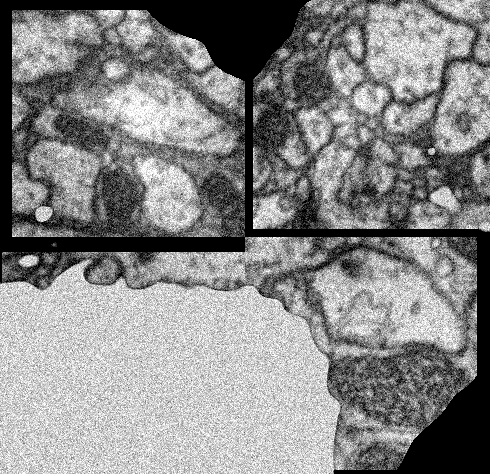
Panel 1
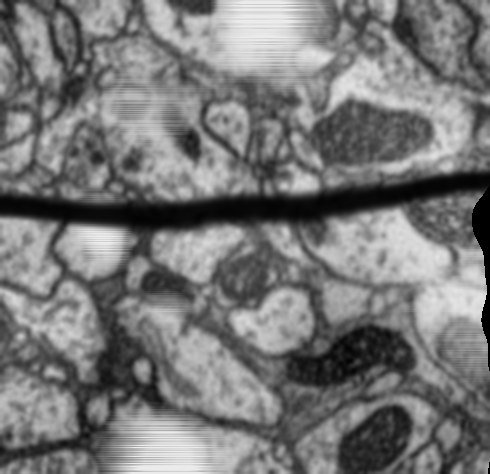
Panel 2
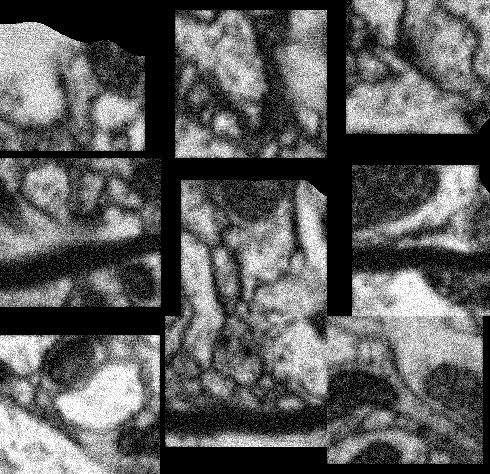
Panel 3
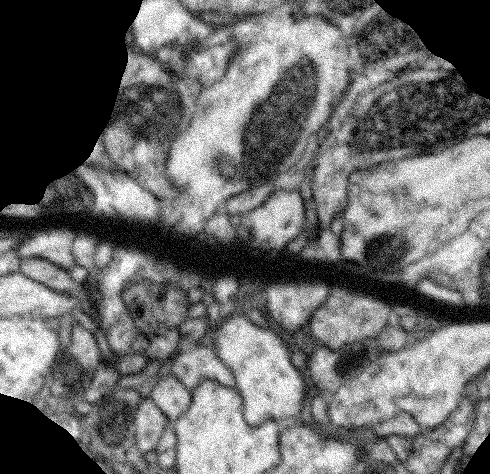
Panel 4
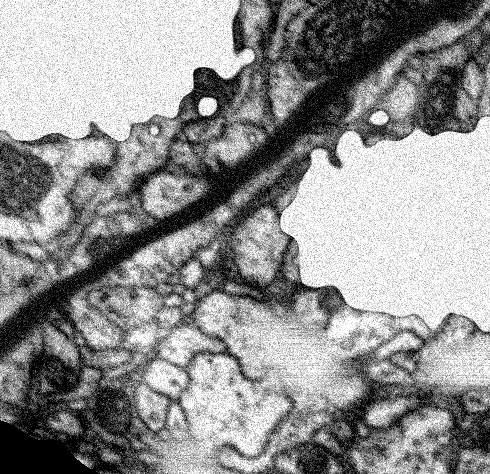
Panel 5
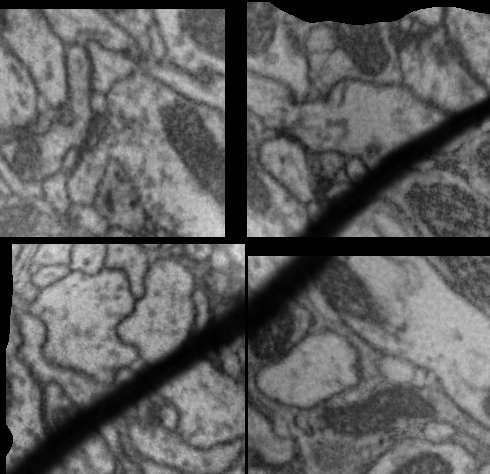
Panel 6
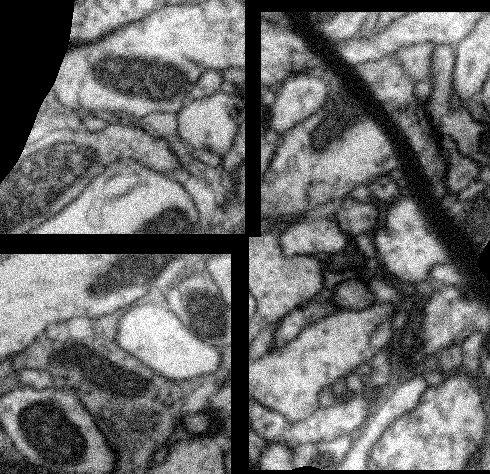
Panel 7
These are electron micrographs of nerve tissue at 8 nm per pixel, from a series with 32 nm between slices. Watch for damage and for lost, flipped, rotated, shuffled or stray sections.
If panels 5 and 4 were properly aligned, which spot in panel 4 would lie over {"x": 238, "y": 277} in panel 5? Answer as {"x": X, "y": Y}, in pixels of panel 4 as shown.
{"x": 267, "y": 310}

